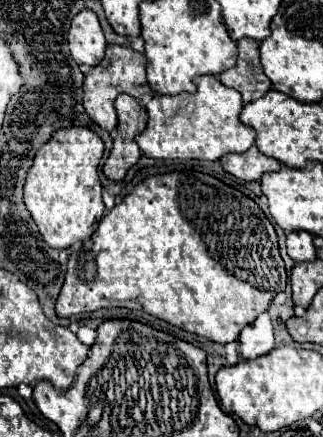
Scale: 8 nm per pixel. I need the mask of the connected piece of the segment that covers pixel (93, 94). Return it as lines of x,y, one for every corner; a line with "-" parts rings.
107,46
103,62
99,62
99,66
93,66
85,74
83,92
85,92
83,96
85,112
91,116
95,124
111,132
117,126
117,114
113,108
115,96
121,92
127,92
133,98
141,98
145,92
151,92
145,78
145,56
141,52
135,52
131,46

